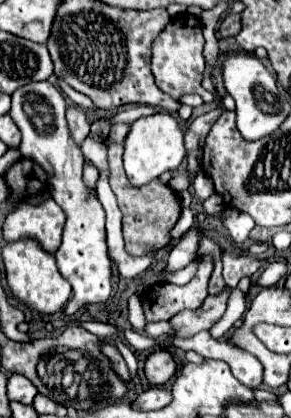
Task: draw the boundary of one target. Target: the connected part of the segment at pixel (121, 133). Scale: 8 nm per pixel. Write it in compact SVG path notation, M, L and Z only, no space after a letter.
M123 123L113 125L109 133L109 143L123 143L127 137L127 131L129 131L129 125L123 125Z

